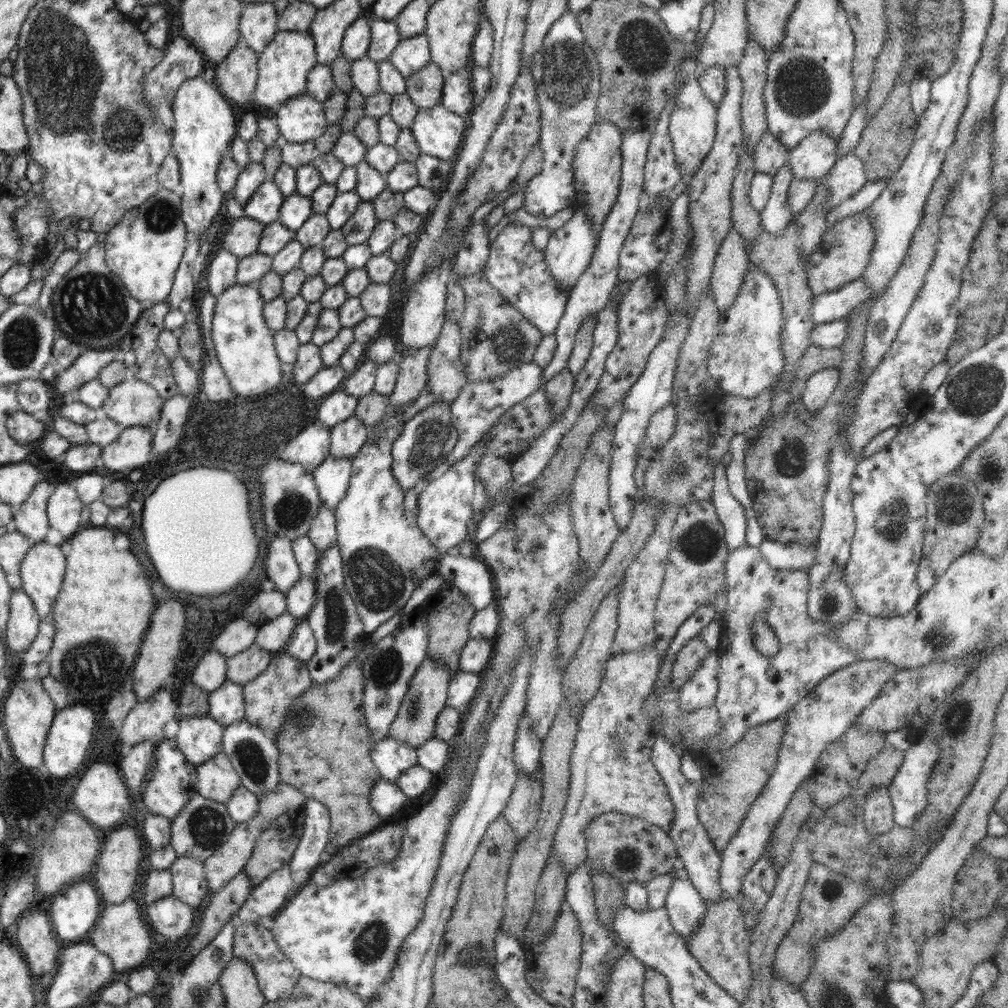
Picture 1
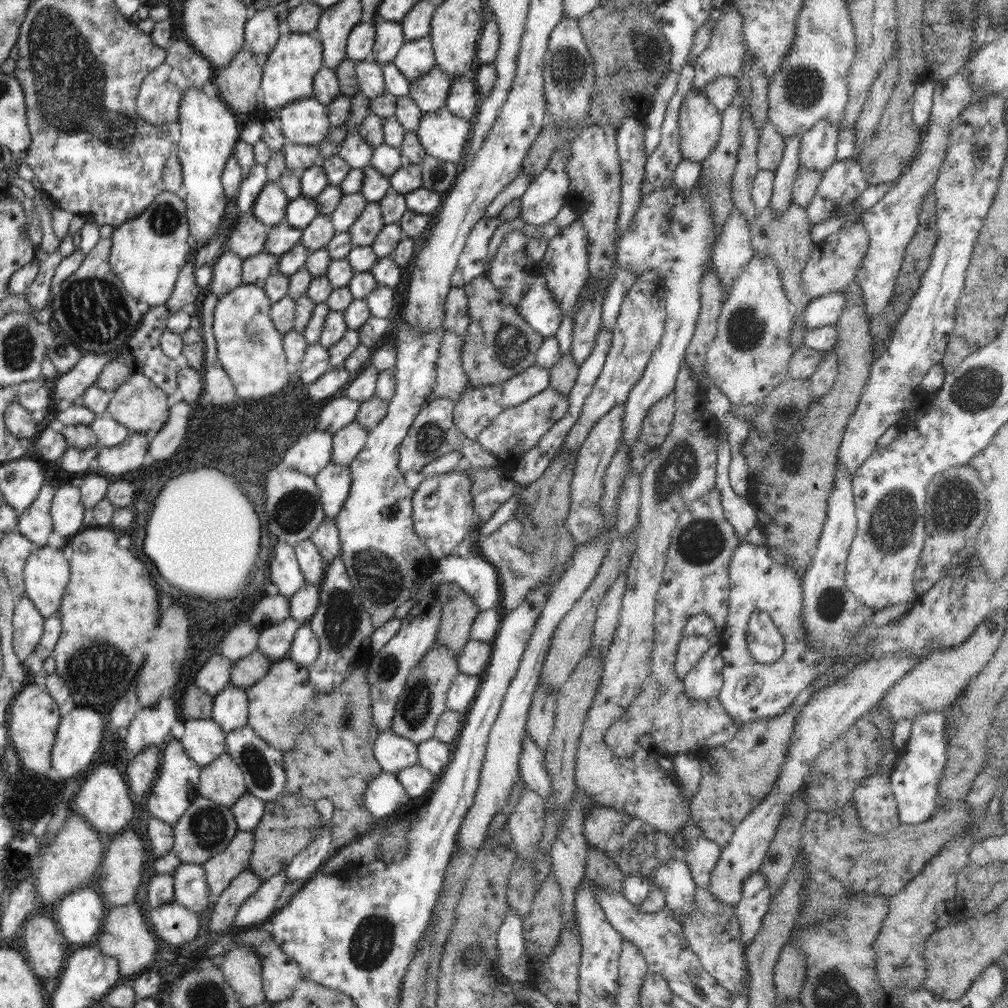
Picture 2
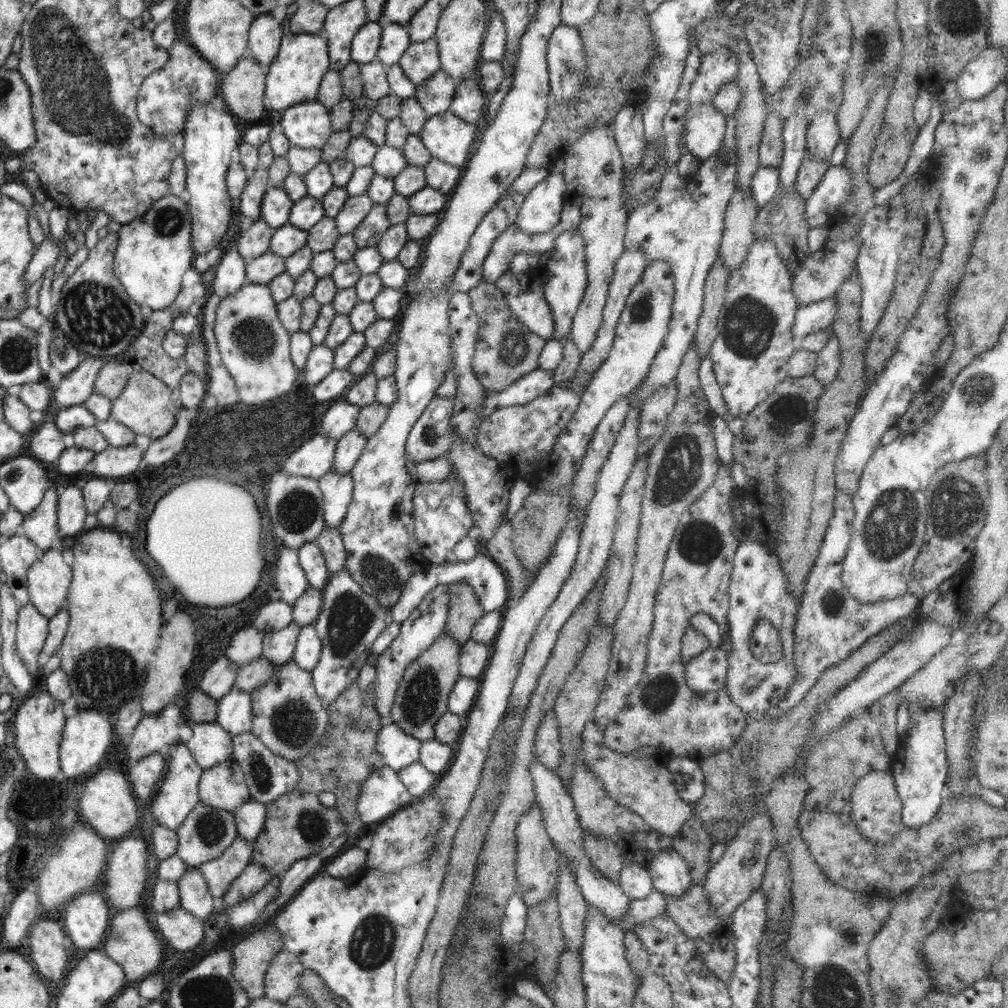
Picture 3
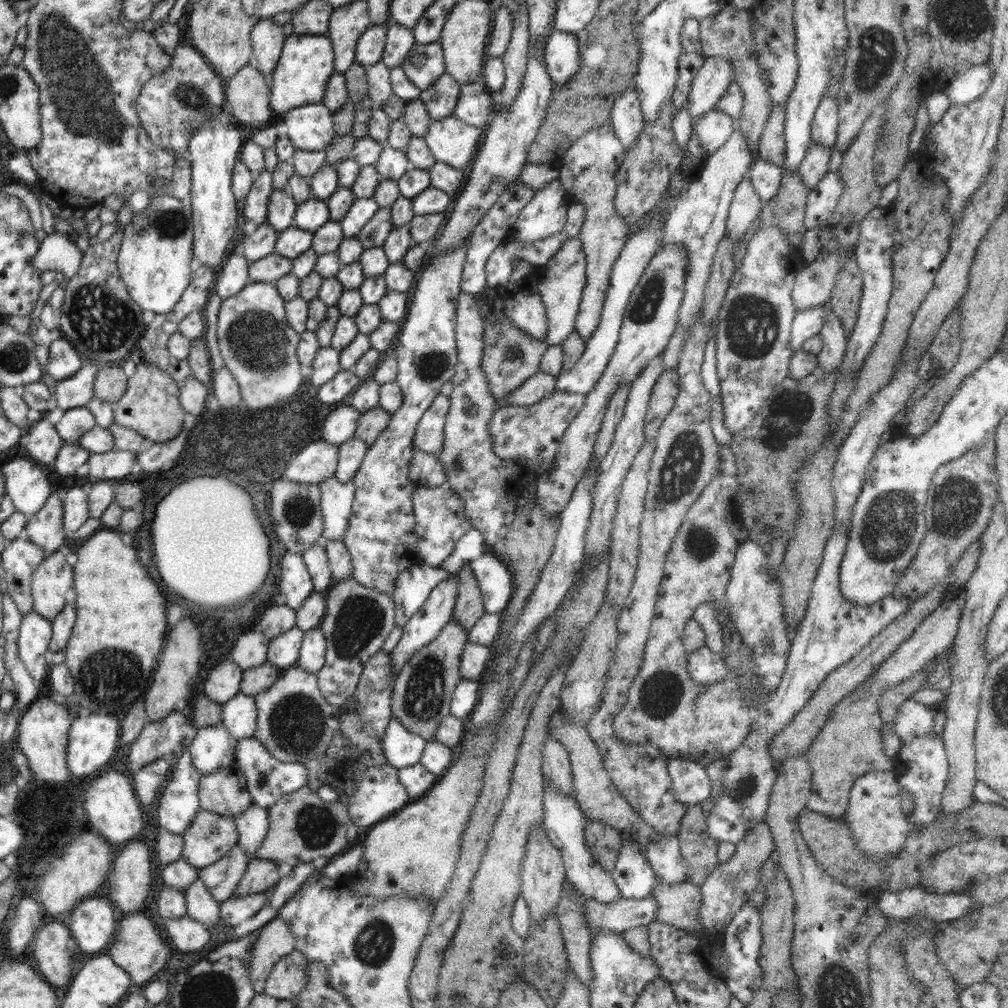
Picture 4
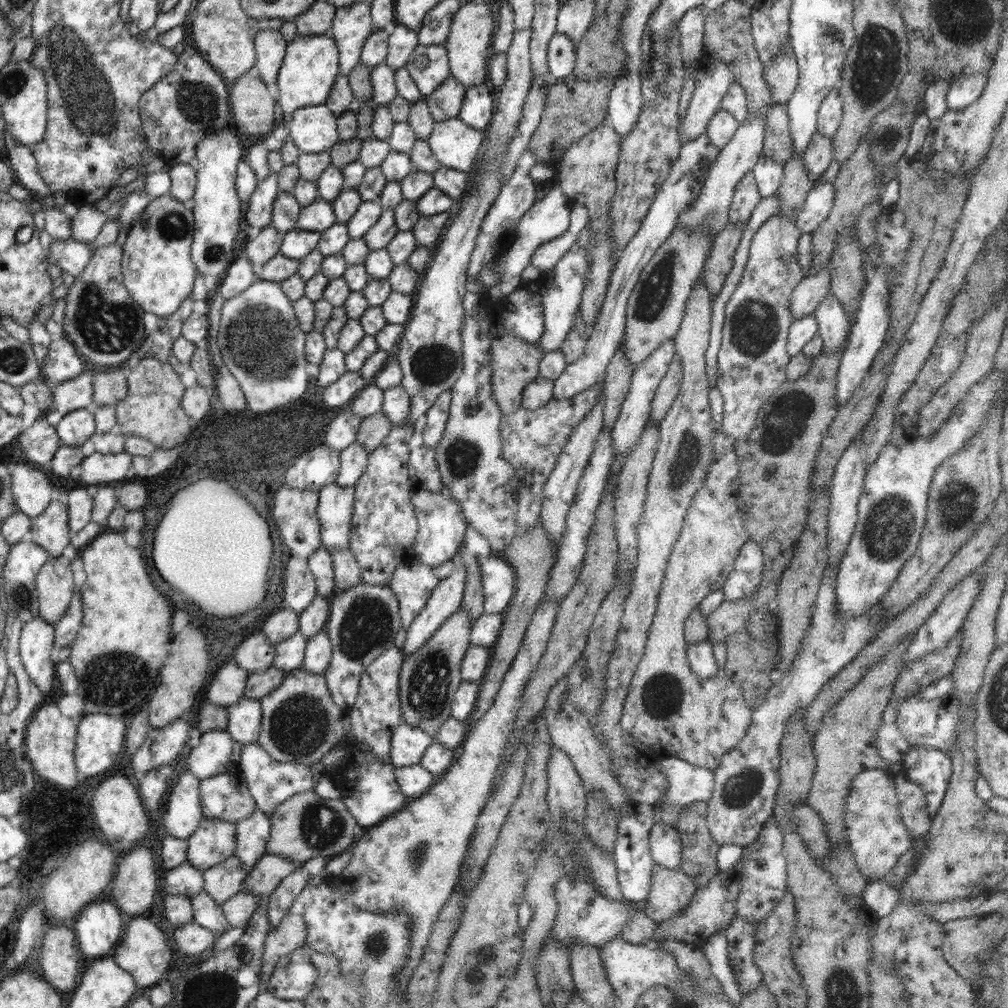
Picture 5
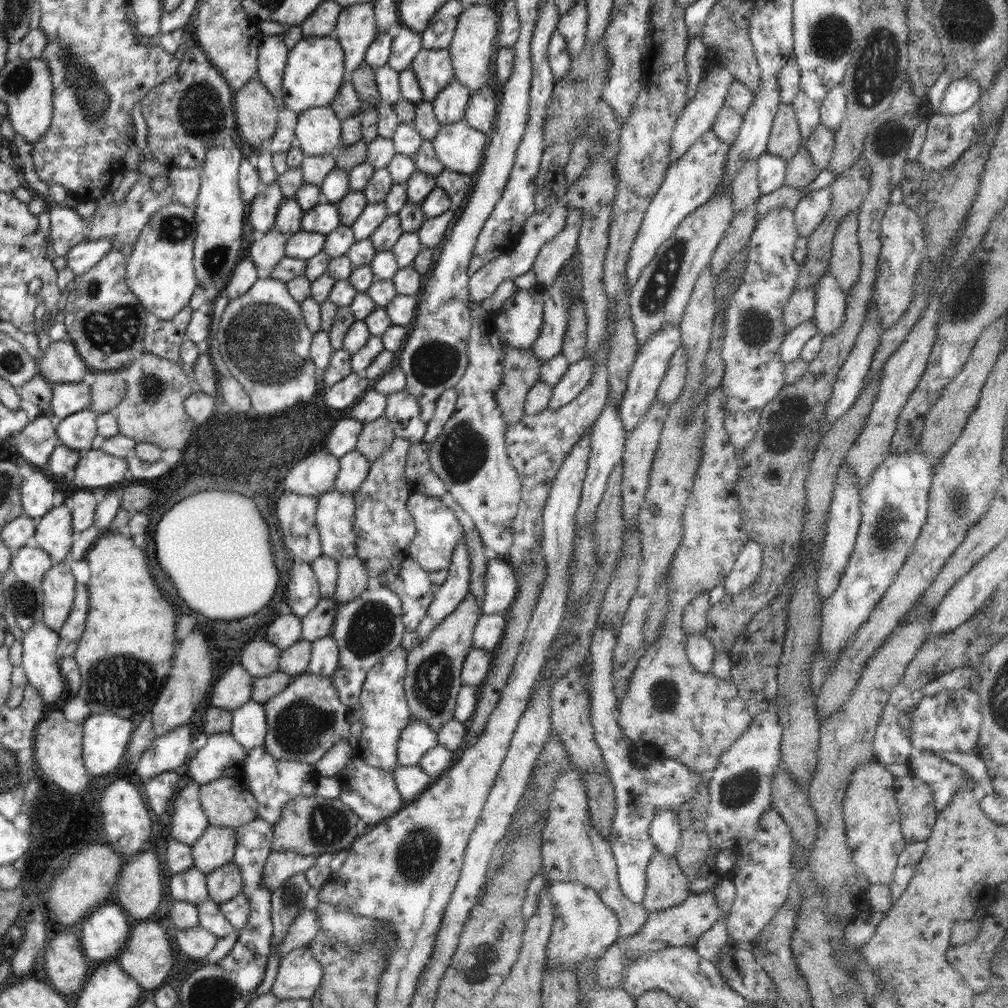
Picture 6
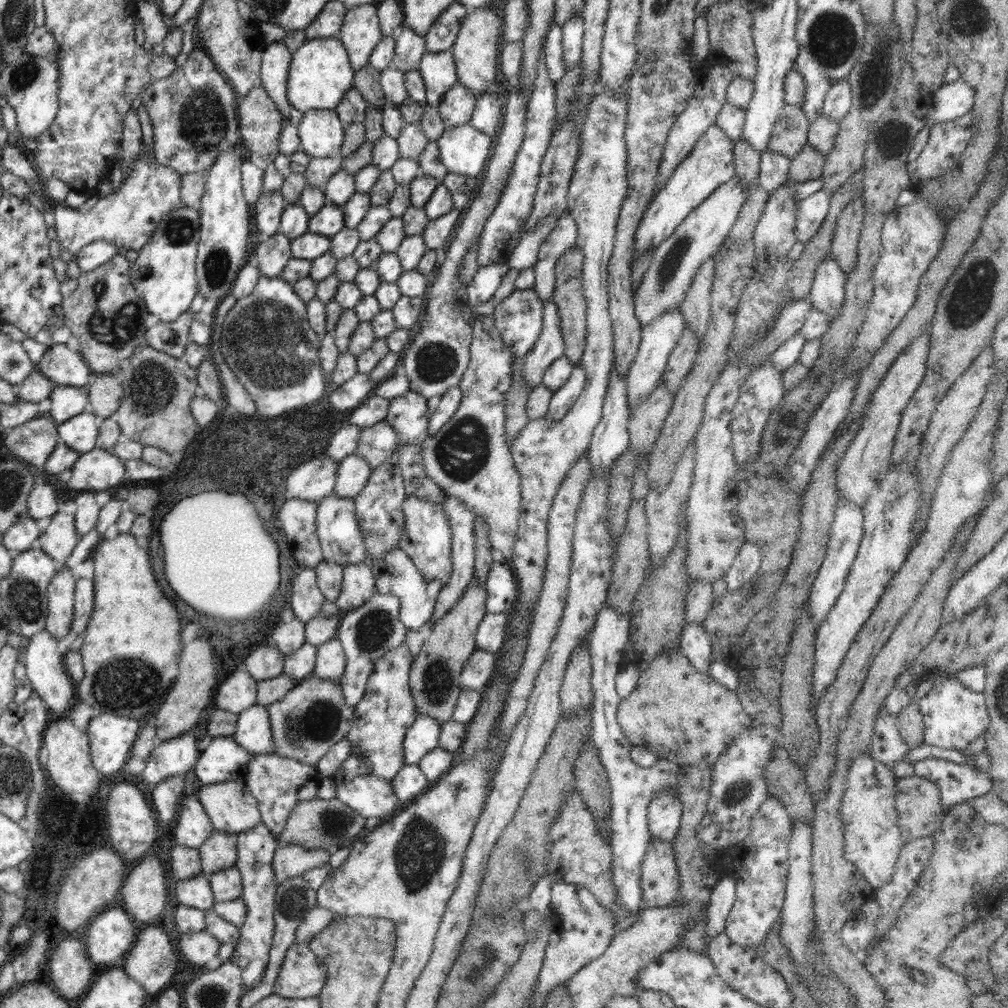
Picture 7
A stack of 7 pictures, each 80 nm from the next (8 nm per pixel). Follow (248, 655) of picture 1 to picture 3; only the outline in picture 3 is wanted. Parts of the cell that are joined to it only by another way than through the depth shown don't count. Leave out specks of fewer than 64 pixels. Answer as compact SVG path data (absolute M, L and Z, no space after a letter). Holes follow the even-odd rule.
M263 656L240 665L237 668L234 687L242 692L251 693L256 688L263 686L275 675L278 667Z

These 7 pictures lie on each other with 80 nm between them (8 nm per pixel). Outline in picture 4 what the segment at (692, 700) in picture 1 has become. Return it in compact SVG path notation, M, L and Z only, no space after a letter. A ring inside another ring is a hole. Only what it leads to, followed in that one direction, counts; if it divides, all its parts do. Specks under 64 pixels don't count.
M707 645L687 655L689 675L700 685L712 685L729 677L729 668L722 655L712 652Z

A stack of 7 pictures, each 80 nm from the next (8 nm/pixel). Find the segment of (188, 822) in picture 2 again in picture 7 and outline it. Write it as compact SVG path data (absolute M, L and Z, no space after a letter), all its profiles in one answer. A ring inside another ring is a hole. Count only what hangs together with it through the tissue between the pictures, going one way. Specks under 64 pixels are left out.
M214 830L199 850L202 874L208 877L216 871L234 867L237 861L237 836Z

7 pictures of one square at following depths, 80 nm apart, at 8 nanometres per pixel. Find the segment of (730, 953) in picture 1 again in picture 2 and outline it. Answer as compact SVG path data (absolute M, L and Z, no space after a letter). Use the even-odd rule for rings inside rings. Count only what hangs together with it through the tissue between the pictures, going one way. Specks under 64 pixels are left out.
M704 888L695 892L695 909L689 916L683 916L680 924L683 926L684 938L690 950L698 956L702 969L712 975L718 984L722 985L731 995L741 992L744 978L743 942L741 939L740 923L735 907L724 904Z

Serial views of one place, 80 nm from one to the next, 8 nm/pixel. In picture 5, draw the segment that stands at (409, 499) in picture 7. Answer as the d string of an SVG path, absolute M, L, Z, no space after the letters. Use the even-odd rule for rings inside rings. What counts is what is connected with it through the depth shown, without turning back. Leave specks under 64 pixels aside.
M422 489L416 490L412 495L411 503L419 526L413 546L416 560L434 568L452 559L457 554L468 527L461 506L452 498L448 499L442 495L441 492L428 492Z

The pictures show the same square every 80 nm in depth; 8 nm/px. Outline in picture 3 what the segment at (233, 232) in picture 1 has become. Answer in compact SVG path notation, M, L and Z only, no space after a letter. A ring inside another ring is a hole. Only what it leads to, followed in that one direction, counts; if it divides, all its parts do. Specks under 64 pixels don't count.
M264 220L253 221L252 226L238 236L234 250L244 258L258 258L270 250L274 232L275 229L268 226Z

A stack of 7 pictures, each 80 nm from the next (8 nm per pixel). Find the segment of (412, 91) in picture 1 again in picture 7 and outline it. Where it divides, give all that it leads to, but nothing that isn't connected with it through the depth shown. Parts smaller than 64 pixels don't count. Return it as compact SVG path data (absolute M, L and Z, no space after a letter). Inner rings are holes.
M460 82L445 92L437 107L446 127L457 127L469 122L473 115L476 94L477 92Z

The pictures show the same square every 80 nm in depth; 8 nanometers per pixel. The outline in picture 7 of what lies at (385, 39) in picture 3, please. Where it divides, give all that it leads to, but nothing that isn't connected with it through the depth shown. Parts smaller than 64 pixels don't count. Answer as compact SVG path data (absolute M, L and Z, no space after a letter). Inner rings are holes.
M403 27L400 36L395 39L394 56L390 66L407 73L416 69L426 51L425 37L411 28Z

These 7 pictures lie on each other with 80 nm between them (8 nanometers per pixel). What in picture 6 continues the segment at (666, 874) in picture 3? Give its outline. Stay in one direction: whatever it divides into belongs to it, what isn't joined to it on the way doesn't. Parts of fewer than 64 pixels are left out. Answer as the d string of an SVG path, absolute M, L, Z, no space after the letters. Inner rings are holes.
M659 808L650 824L649 834L657 850L675 857L681 836L678 809Z

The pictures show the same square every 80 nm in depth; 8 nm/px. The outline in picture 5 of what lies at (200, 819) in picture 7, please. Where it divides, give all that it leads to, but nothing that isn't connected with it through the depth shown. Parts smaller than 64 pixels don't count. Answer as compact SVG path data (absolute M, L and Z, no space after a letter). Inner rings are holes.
M184 770L178 776L178 782L170 787L168 803L162 815L162 824L170 836L180 840L188 840L190 836L194 836L203 817L199 795L200 781L192 773Z

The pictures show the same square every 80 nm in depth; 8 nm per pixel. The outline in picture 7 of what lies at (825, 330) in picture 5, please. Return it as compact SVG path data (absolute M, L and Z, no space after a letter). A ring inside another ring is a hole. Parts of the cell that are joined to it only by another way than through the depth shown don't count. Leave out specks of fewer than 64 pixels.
M832 252L826 256L818 265L808 298L814 308L827 314L831 322L838 316L845 299L846 274L838 267Z

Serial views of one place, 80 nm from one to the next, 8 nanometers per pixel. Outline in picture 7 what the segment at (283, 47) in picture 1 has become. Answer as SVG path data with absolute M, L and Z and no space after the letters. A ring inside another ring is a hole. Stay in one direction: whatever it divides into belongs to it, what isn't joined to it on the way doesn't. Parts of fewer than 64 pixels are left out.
M339 38L306 39L290 63L287 97L296 110L303 113L312 109L335 109L344 92L353 86L354 70L351 67L348 51Z

